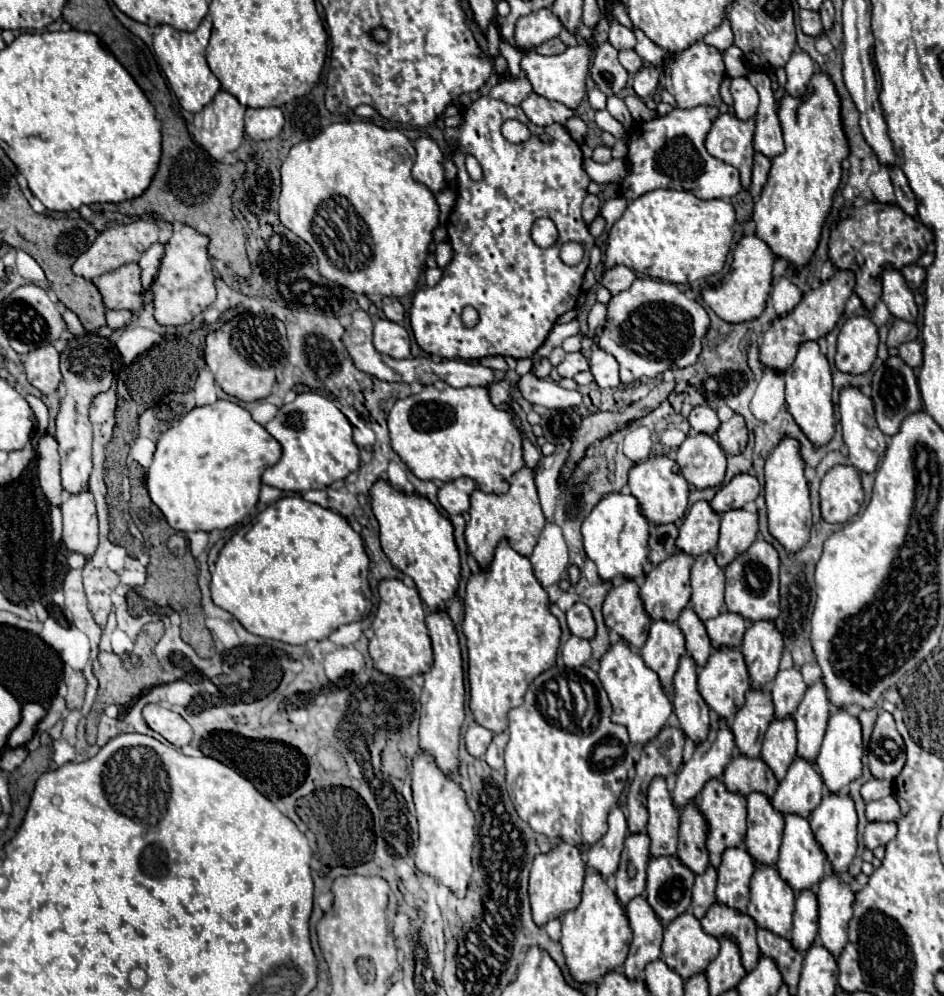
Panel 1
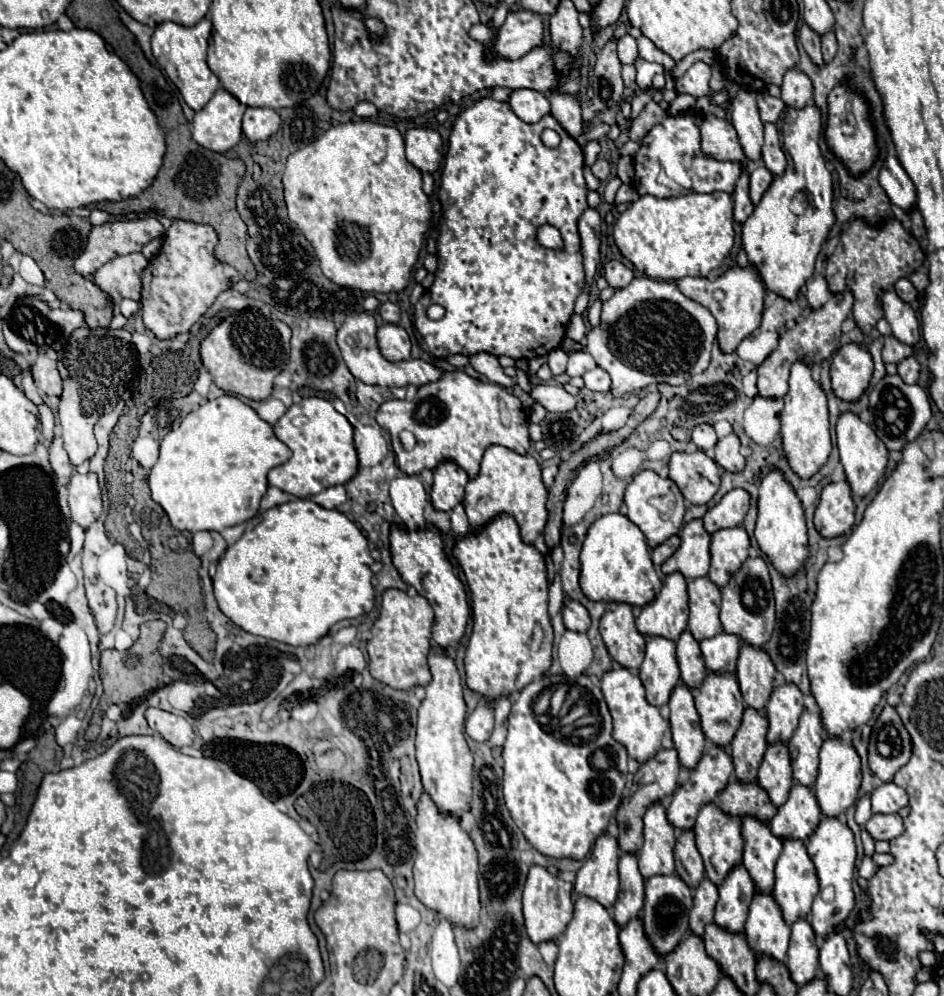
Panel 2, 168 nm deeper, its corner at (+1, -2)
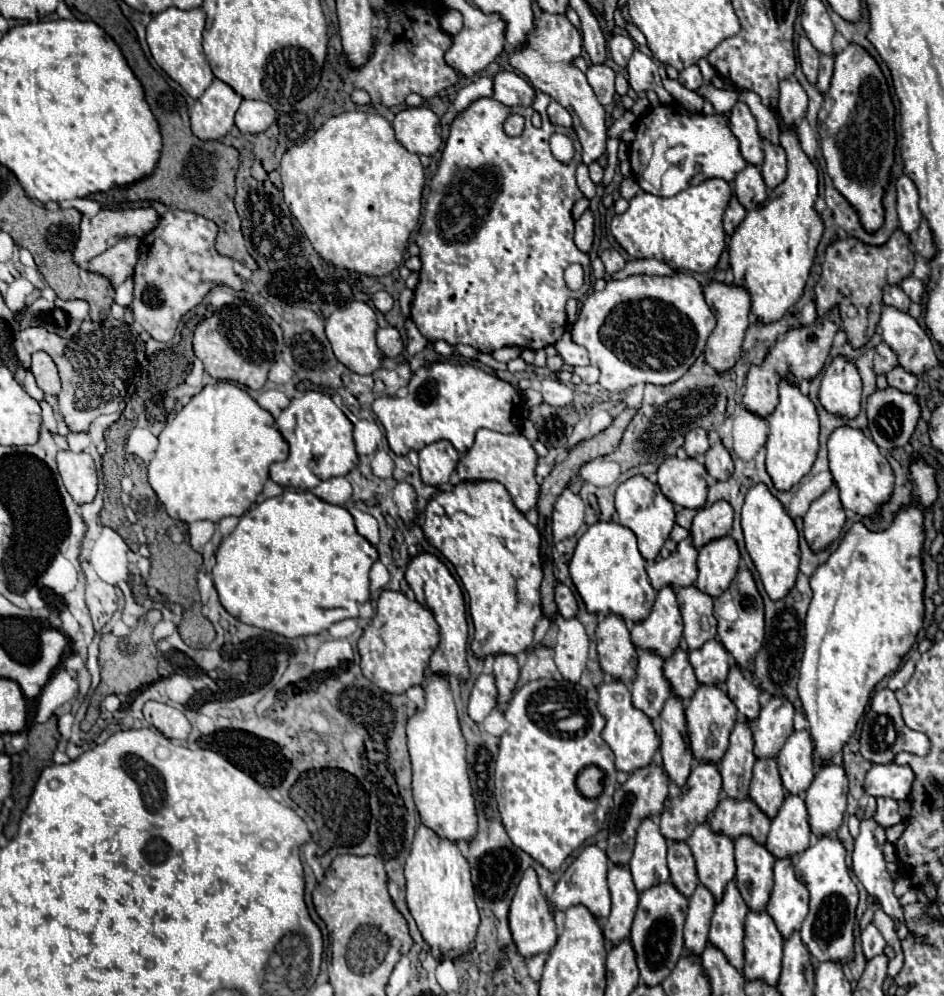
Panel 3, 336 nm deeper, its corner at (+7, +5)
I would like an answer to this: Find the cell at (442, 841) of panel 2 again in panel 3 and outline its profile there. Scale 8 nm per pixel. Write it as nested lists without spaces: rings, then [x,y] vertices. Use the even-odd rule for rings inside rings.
[[[423,824],[415,832],[411,854],[405,864],[407,906],[417,922],[417,928],[437,960],[465,958],[473,952],[475,934],[479,926],[479,912],[475,906],[473,882],[469,864],[459,852],[457,844],[437,838],[433,830]]]

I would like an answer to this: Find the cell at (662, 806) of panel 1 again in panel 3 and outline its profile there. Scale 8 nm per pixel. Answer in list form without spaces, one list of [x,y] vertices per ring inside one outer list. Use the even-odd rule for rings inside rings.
[[[651,818],[643,820],[637,830],[633,858],[629,862],[629,870],[637,892],[669,882],[669,868],[665,856],[667,856],[667,840],[659,832],[657,822],[653,822]]]

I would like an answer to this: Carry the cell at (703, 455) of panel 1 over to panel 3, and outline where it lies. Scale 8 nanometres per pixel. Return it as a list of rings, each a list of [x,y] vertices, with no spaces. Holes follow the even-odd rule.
[[[673,456],[663,460],[659,466],[657,484],[665,498],[669,498],[673,504],[699,510],[707,500],[707,480],[703,480],[705,476],[707,470],[697,460],[679,460]]]

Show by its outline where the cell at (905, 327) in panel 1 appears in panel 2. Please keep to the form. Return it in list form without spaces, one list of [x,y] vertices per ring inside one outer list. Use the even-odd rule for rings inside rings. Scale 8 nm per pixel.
[[[893,335],[885,337],[885,345],[883,345],[883,361],[885,363],[899,363],[903,357],[909,357],[909,355],[913,355],[911,345],[901,343]]]

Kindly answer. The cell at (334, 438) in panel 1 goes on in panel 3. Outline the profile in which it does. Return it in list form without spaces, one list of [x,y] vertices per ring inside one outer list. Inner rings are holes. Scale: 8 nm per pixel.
[[[307,392],[305,396],[291,400],[291,404],[277,418],[277,428],[291,448],[287,460],[275,462],[269,468],[271,480],[281,486],[311,490],[325,478],[347,476],[359,460],[353,442],[353,424],[327,394]]]

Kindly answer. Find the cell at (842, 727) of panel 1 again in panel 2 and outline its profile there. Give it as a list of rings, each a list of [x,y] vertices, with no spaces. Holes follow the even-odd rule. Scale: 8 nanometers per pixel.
[[[827,737],[821,745],[819,753],[819,773],[815,781],[815,797],[821,807],[821,811],[829,817],[837,817],[843,813],[849,805],[855,803],[861,787],[861,759],[853,747],[853,743],[843,741],[841,737]]]

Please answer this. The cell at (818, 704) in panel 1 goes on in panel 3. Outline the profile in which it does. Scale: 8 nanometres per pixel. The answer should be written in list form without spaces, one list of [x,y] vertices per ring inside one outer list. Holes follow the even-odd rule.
[[[793,732],[777,756],[777,768],[783,788],[789,794],[801,796],[813,780],[813,740],[809,732]]]

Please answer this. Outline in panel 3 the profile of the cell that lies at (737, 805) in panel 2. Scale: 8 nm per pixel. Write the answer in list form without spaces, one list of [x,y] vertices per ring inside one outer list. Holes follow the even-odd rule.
[[[723,798],[709,818],[709,828],[713,832],[725,834],[731,840],[751,836],[757,844],[765,844],[769,824],[769,818],[749,798],[741,802]]]

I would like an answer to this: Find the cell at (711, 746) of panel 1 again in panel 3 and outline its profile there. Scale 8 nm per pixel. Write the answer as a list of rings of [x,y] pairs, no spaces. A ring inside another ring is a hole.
[[[693,762],[691,776],[687,784],[681,788],[681,794],[677,798],[671,798],[671,804],[667,804],[667,808],[661,812],[661,818],[659,818],[661,834],[669,840],[685,842],[693,834],[695,826],[705,824],[709,814],[717,808],[719,794],[721,794],[721,776],[717,768],[709,762]]]

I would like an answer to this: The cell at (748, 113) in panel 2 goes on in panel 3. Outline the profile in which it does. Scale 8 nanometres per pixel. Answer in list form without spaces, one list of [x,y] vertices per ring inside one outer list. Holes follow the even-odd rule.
[[[737,102],[729,114],[731,130],[741,144],[741,156],[753,166],[763,164],[763,140],[757,132],[757,122],[747,104]]]

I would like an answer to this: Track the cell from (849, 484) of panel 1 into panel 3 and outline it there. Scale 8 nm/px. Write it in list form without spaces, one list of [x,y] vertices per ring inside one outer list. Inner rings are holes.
[[[833,486],[809,506],[803,518],[803,536],[813,552],[821,552],[839,538],[843,526],[845,510],[839,500],[839,490]]]

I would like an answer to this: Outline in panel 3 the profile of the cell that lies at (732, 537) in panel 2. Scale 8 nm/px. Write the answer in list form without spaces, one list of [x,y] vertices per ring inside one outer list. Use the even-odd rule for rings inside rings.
[[[725,536],[709,542],[699,550],[699,558],[697,558],[699,578],[695,586],[701,592],[709,594],[711,598],[721,596],[729,588],[731,580],[735,578],[739,560],[741,556],[733,538]]]

